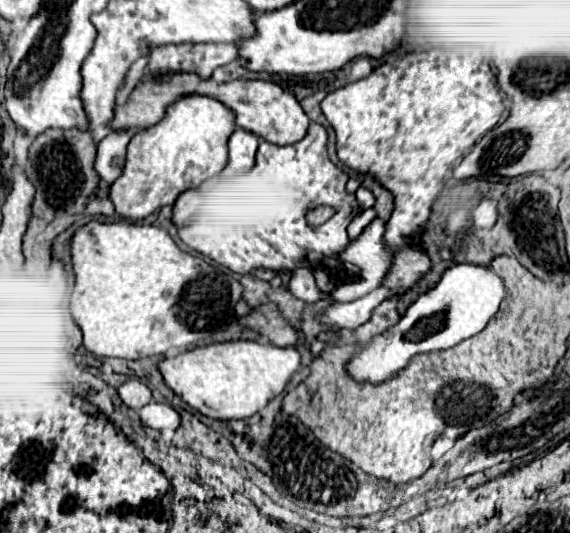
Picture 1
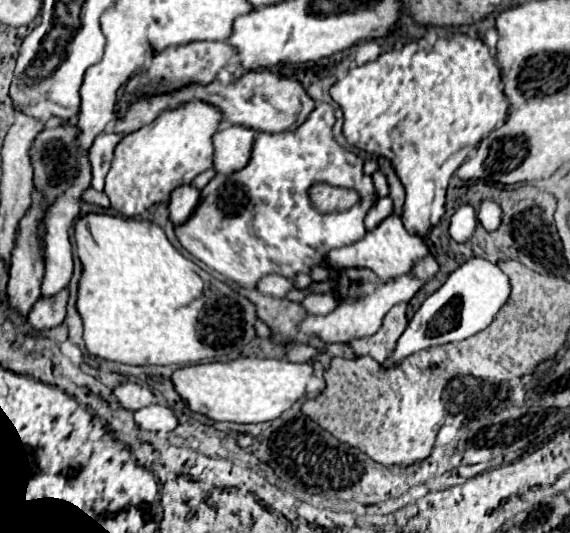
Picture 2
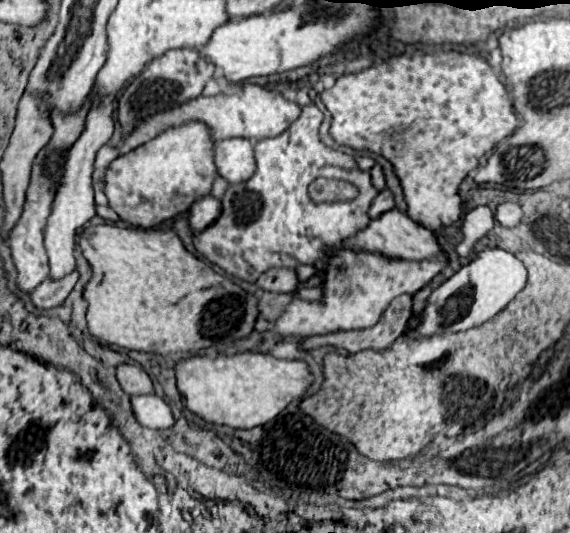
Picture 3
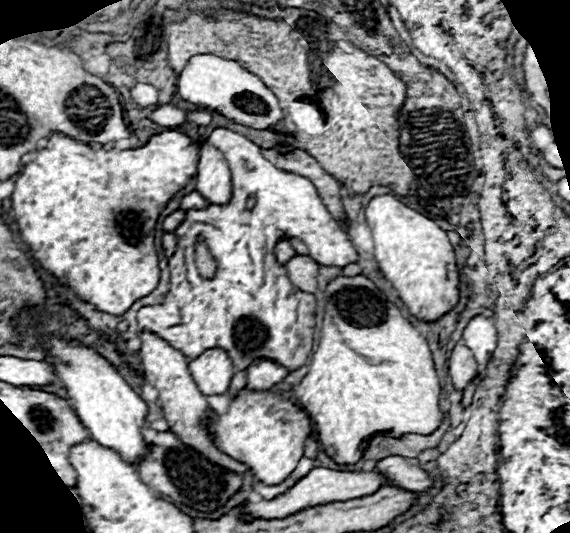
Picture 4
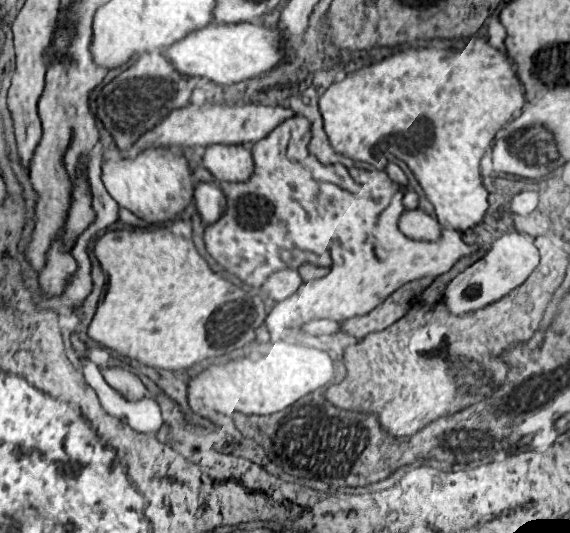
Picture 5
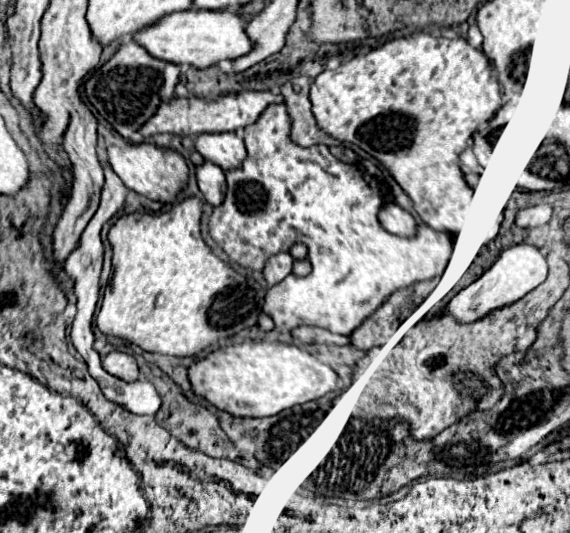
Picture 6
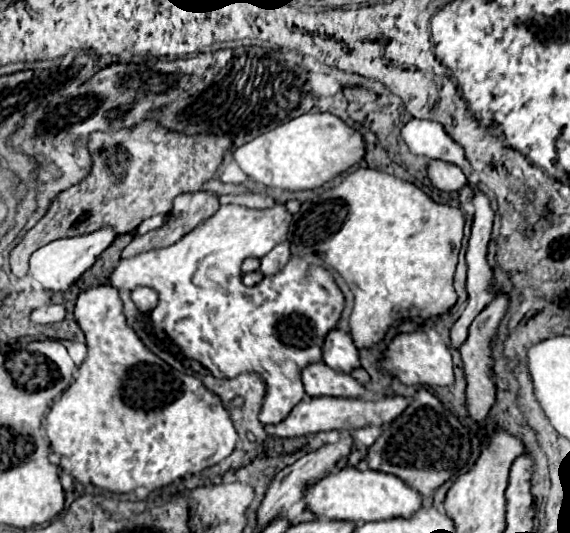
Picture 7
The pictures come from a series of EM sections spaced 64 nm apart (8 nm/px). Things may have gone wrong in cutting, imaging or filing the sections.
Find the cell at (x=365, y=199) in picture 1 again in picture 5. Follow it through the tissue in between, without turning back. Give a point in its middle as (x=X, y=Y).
(x=393, y=171)

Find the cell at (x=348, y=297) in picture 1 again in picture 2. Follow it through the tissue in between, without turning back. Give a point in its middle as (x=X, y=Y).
(x=390, y=250)

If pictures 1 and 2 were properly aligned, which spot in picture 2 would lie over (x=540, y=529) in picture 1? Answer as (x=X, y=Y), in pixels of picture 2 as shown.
(x=542, y=518)

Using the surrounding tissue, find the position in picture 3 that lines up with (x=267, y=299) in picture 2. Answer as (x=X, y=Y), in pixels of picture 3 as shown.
(x=263, y=293)

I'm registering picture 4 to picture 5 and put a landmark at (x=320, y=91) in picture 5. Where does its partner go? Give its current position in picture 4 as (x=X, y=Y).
(x=109, y=319)

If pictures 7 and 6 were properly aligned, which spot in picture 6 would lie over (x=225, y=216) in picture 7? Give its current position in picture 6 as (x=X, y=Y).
(x=344, y=318)

